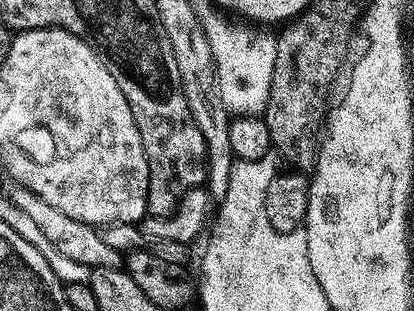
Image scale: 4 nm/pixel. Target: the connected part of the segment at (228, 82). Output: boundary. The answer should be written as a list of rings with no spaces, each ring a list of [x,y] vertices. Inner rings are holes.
[[[219,23],[213,29],[207,31],[207,40],[211,46],[211,56],[215,59],[215,73],[217,76],[217,95],[223,98],[223,103],[235,117],[259,117],[267,110],[269,101],[269,89],[275,72],[275,48],[276,40],[265,35],[254,35],[252,28],[238,27],[235,23]]]

